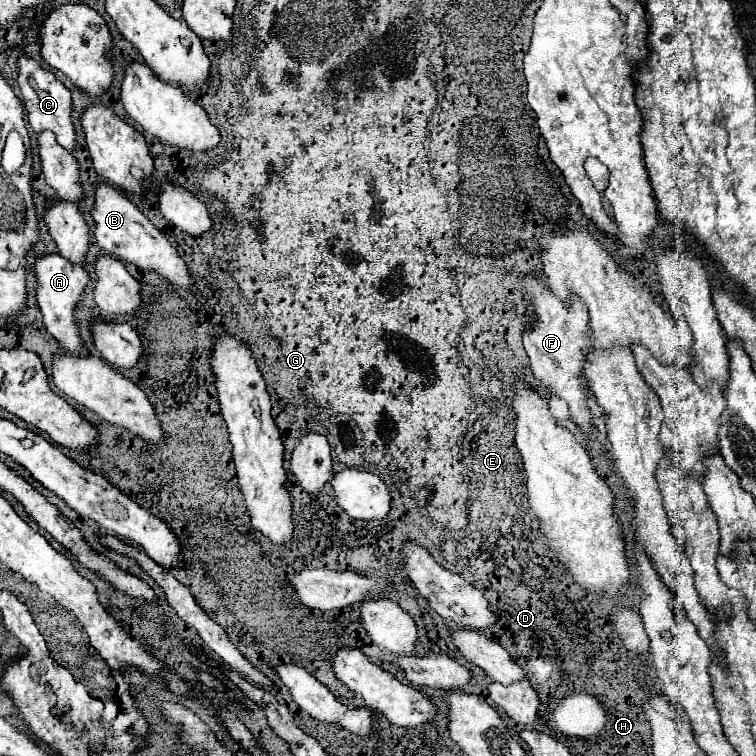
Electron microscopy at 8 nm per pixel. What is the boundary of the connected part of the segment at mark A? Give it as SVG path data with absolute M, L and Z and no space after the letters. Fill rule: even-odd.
M58 253L36 255L34 273L36 273L36 303L38 303L40 313L44 317L46 329L60 341L60 345L66 351L70 351L74 355L82 353L82 339L78 333L78 325L74 321L74 307L80 301L80 295L82 295L86 283L90 281L88 273L80 265L66 261Z

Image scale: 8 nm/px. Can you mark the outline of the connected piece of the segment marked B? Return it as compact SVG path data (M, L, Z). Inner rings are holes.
M94 183L94 207L90 215L94 219L96 243L110 255L134 263L142 269L154 269L176 287L192 289L194 281L188 273L186 263L180 259L180 255L168 243L168 239L142 215L142 211L126 195L122 195L108 183Z

